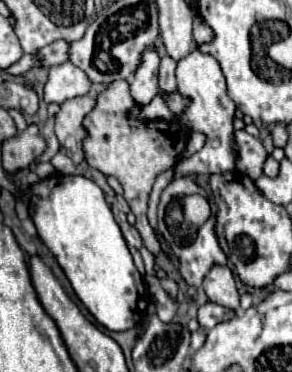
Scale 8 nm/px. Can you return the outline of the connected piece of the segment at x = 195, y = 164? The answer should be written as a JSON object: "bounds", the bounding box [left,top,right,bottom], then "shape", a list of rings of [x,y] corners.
{"bounds":[175,47,235,177],"shape":[[[197,47],[183,57],[177,63],[177,89],[181,95],[191,99],[191,105],[185,109],[183,115],[177,117],[181,125],[185,125],[189,131],[201,131],[207,135],[207,141],[201,151],[191,155],[189,159],[181,159],[179,165],[175,165],[175,177],[181,175],[203,175],[203,173],[223,173],[235,169],[235,141],[233,141],[233,117],[235,117],[235,103],[227,95],[225,77],[221,73],[219,63],[215,57],[201,53]]]}

